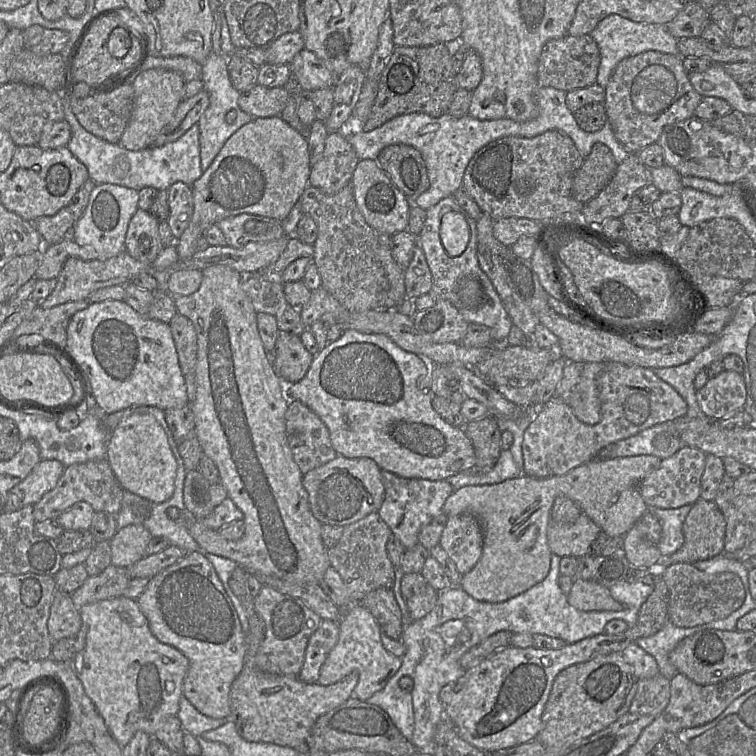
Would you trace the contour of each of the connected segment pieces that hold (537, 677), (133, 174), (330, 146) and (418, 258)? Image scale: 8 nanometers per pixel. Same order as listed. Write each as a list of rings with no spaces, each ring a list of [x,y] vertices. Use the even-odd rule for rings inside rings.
[[[661,578],[654,586],[653,592],[641,605],[638,618],[633,626],[628,626],[626,631],[621,634],[609,635],[605,632],[593,637],[588,637],[575,643],[567,643],[560,649],[539,649],[535,647],[519,648],[509,645],[495,651],[479,664],[464,671],[464,674],[456,681],[453,686],[452,698],[444,707],[444,714],[453,726],[458,735],[474,747],[487,751],[499,752],[509,748],[527,743],[536,739],[542,728],[542,714],[544,706],[550,695],[553,682],[556,676],[565,668],[586,662],[598,655],[605,655],[614,652],[622,652],[629,644],[639,638],[649,637],[657,633],[668,617],[668,588]],[[542,657],[549,657],[551,664],[542,664]]]
[[[61,93],[64,121],[70,126],[70,140],[66,147],[86,167],[89,179],[95,184],[110,183],[136,191],[144,187],[167,190],[176,182],[191,186],[202,174],[200,167],[199,127],[194,124],[180,138],[160,147],[130,151],[119,143],[112,144],[86,131],[71,111],[68,93]]]
[[[343,132],[329,133],[321,159],[311,166],[308,185],[336,194],[352,181],[359,161]]]
[[[418,236],[412,260],[405,269],[404,285],[406,298],[413,300],[431,292],[432,275],[426,262],[424,251],[418,244]]]

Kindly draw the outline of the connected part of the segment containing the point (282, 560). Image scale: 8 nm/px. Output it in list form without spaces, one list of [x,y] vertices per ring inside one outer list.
[[[212,265],[202,270],[202,282],[199,289],[188,296],[173,295],[177,312],[187,317],[193,324],[197,334],[197,364],[196,364],[196,397],[190,403],[194,415],[195,434],[201,445],[203,453],[208,456],[216,465],[220,482],[227,491],[228,497],[242,511],[245,523],[243,536],[238,540],[227,540],[222,537],[218,530],[212,530],[203,525],[199,520],[191,521],[188,532],[197,544],[205,551],[231,559],[239,566],[249,572],[261,572],[267,575],[276,576],[284,581],[297,584],[319,584],[327,569],[331,566],[328,549],[321,537],[322,524],[311,512],[308,493],[303,486],[303,474],[293,459],[291,449],[286,436],[285,413],[290,399],[285,395],[285,383],[279,378],[273,368],[270,355],[264,350],[257,329],[257,313],[253,308],[251,300],[243,289],[244,275],[224,265]]]

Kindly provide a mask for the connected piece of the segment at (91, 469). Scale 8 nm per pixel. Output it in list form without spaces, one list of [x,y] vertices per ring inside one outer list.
[[[107,459],[72,464],[65,467],[56,486],[45,493],[33,505],[33,517],[35,522],[58,518],[65,510],[81,501],[89,503],[95,512],[102,511],[116,515],[120,510],[123,494],[124,489],[116,478]]]

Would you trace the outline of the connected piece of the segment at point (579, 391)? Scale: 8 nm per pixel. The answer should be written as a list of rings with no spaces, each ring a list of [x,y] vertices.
[[[584,363],[579,382],[565,397],[574,415],[587,425],[595,425],[601,419],[597,378],[606,363]]]

